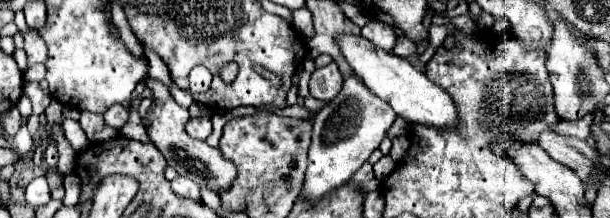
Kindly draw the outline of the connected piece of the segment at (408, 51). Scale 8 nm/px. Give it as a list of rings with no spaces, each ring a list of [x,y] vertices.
[[[398,38],[398,42],[396,42],[396,46],[394,46],[392,52],[396,56],[400,56],[400,58],[412,58],[412,56],[418,54],[416,52],[416,44],[412,40],[408,40],[408,38]]]

